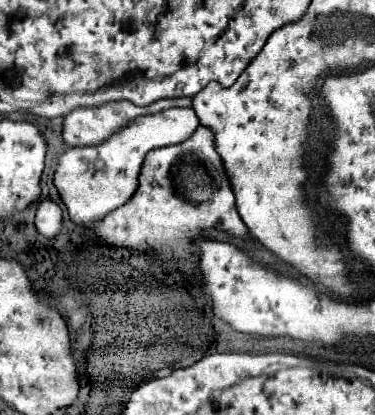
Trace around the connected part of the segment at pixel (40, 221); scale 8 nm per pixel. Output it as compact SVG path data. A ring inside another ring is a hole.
M43 200L37 208L35 226L47 238L57 236L57 232L61 230L61 208L53 200Z

